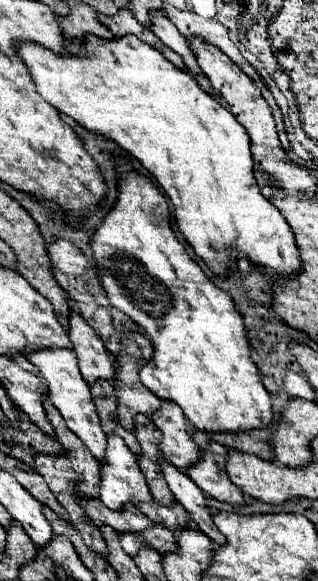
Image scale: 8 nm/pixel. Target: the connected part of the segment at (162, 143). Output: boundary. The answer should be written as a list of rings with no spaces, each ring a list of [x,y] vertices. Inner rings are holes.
[[[85,35],[81,45],[85,55],[57,55],[33,41],[17,43],[17,55],[27,65],[37,85],[37,93],[89,131],[113,139],[119,147],[143,163],[143,167],[169,195],[175,207],[179,231],[191,243],[195,253],[213,269],[213,273],[225,275],[229,269],[235,268],[232,259],[237,262],[241,257],[246,257],[261,269],[271,269],[275,275],[297,273],[297,269],[301,269],[301,261],[293,233],[285,217],[261,195],[253,175],[251,139],[233,113],[215,97],[205,93],[187,71],[173,67],[161,51],[141,39],[135,39],[135,35],[119,39]]]

